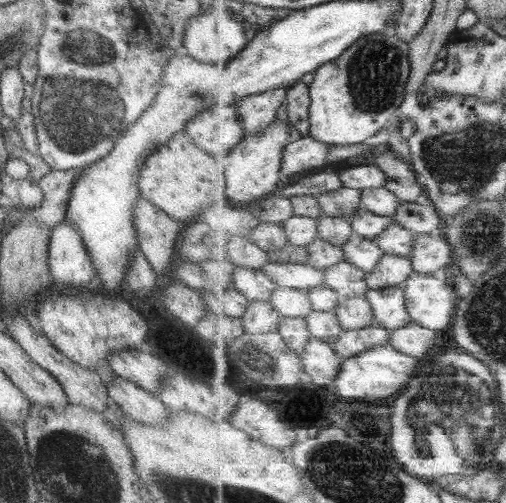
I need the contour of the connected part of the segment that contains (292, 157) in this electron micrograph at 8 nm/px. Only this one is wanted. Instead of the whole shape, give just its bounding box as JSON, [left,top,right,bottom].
[283,135,332,180]

